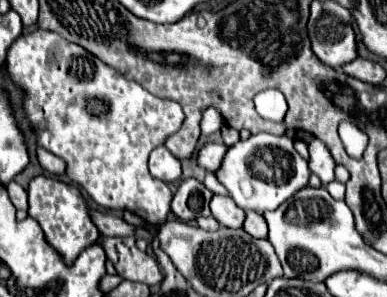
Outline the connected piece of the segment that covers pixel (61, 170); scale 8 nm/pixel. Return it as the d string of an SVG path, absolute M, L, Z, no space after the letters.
M38 147L38 161L52 175L64 175L66 173L66 163L42 147Z

